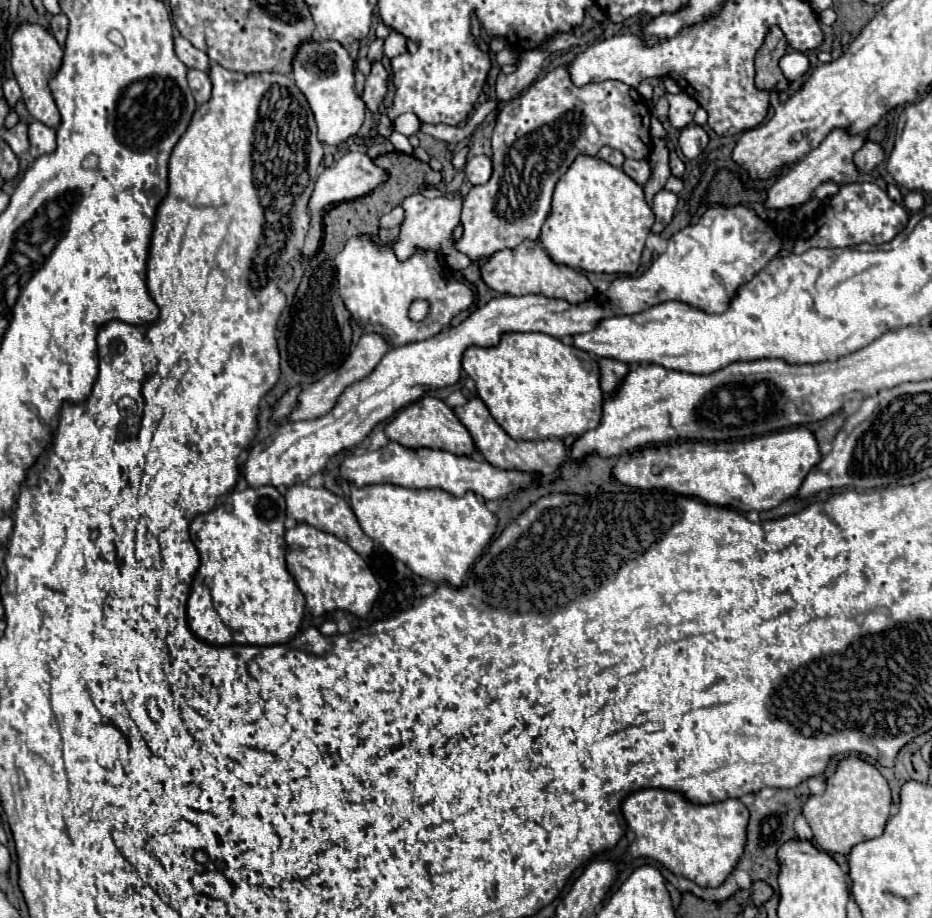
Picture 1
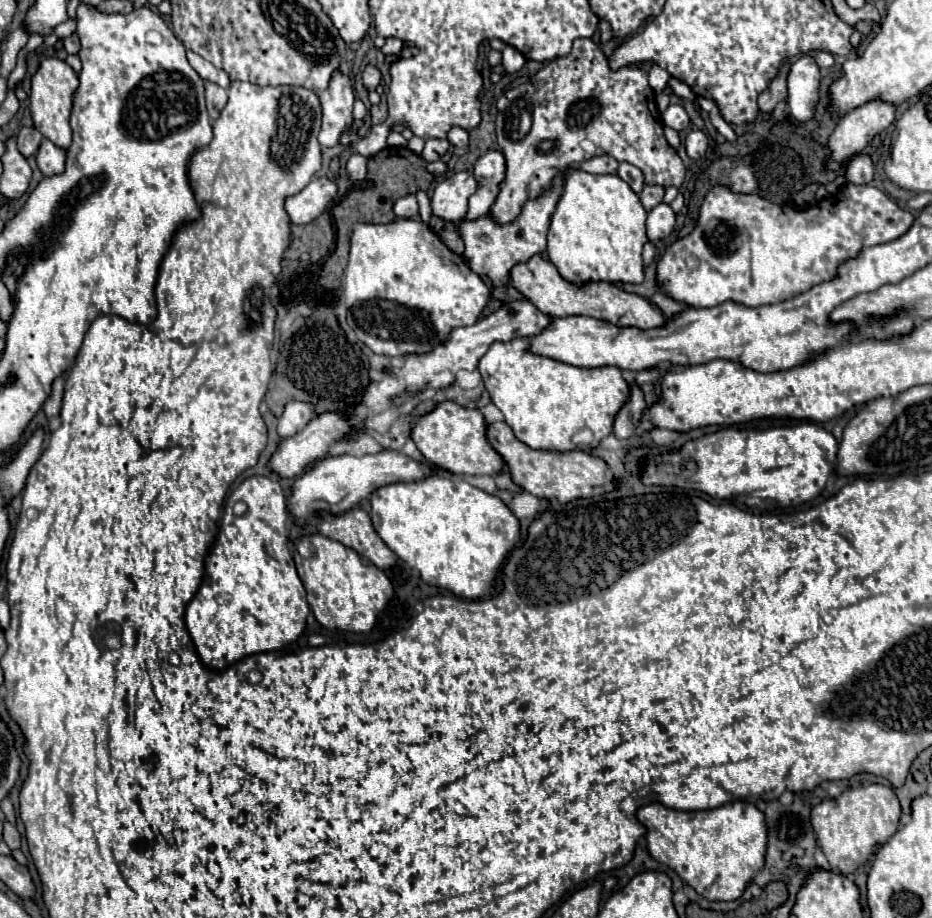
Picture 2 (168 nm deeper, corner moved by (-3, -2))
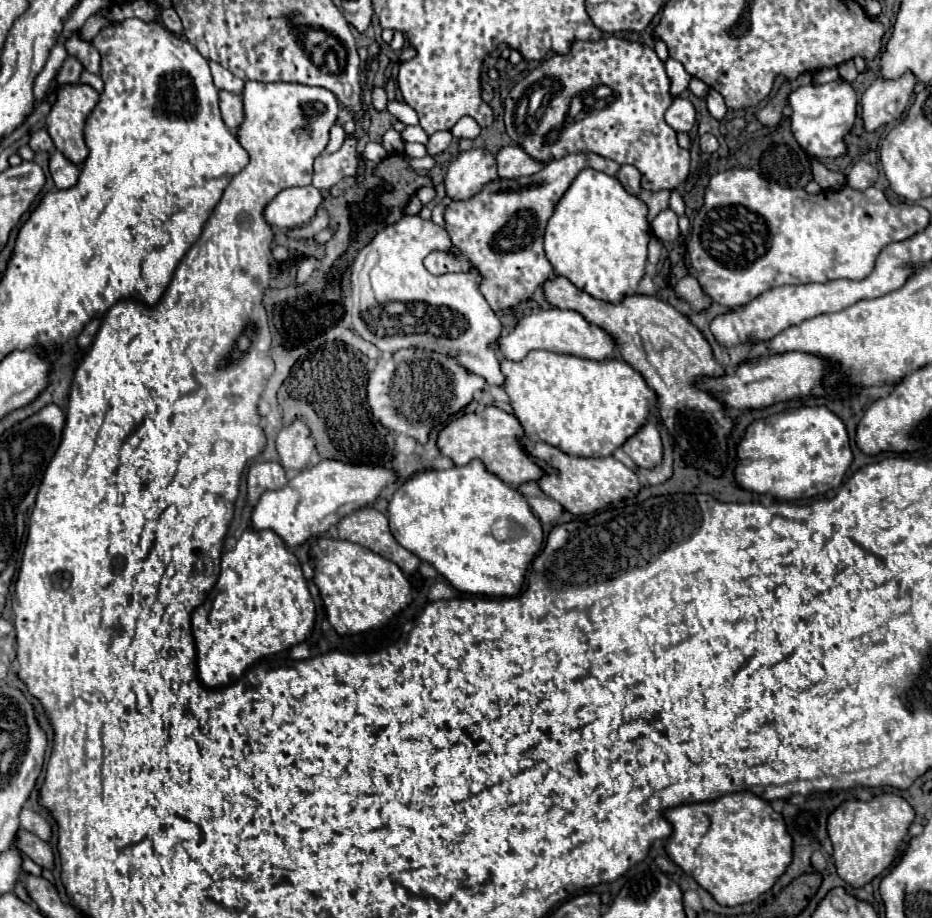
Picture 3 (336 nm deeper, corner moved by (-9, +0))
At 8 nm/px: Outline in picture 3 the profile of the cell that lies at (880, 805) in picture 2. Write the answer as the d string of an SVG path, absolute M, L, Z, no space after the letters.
M881 794L871 802L843 802L827 822L827 832L833 842L833 860L839 868L839 876L853 888L863 888L867 882L877 878L897 858L913 818L915 810L907 800L895 794Z

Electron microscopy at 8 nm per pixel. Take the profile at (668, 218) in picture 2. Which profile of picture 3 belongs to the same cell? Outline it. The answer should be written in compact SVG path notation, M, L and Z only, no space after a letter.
M663 210L651 224L653 234L657 234L657 238L667 244L667 242L675 242L679 236L679 228L677 228L677 214L673 210Z

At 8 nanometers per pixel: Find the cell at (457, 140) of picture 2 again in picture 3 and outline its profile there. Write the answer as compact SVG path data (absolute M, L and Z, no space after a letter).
M463 116L463 118L451 128L451 134L457 136L457 138L469 138L469 140L473 140L473 138L477 138L479 130L481 130L479 124L477 124L471 116Z

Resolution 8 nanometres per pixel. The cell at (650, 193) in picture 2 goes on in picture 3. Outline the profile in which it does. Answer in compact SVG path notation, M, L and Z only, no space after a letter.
M641 190L639 198L641 198L641 200L647 204L647 208L649 208L649 222L653 222L653 218L655 218L661 210L669 208L669 196L671 196L669 190L659 190L659 192Z

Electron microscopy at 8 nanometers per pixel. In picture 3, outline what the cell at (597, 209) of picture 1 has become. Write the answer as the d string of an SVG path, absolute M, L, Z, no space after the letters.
M585 168L571 182L549 218L545 256L557 276L567 278L579 290L599 300L619 304L623 298L635 294L645 274L649 238L647 206L629 194L615 176Z

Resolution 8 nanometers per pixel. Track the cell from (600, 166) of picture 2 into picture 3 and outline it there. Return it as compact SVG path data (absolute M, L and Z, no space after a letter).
M575 152L549 162L533 176L495 178L475 196L467 200L451 200L445 208L443 220L451 244L459 250L459 260L451 252L435 250L423 260L425 268L435 276L457 272L457 262L463 264L463 268L475 268L481 276L479 290L495 312L509 310L529 300L533 292L553 276L553 268L543 252L545 226L559 198L585 168L593 168L609 176L619 172L619 164L609 158L593 152Z

